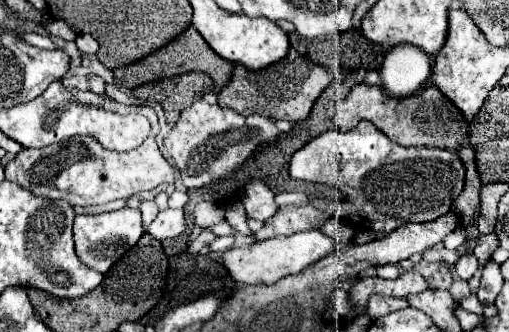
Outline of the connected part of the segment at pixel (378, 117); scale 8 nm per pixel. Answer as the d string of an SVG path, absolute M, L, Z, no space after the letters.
M360 83L350 91L350 95L344 101L336 105L332 121L336 123L338 129L350 131L362 119L372 121L398 145L426 145L426 147L442 147L450 151L460 149L470 131L466 117L458 111L458 107L454 107L454 103L450 103L450 99L446 99L446 95L442 95L442 91L436 91L434 85L428 85L416 95L394 99L388 97L376 85Z

